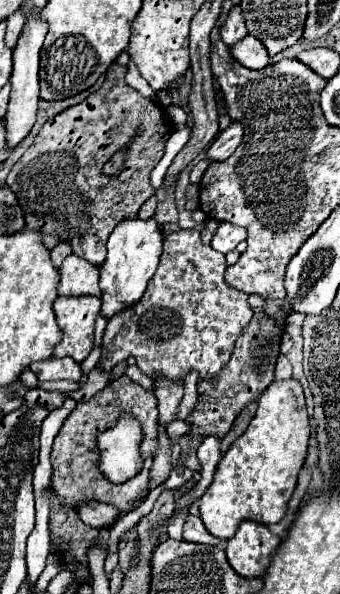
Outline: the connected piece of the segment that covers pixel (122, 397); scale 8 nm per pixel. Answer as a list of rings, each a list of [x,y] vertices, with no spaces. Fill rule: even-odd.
[[[122,374],[118,380],[110,382],[104,390],[94,394],[86,402],[78,402],[76,408],[68,414],[64,420],[58,436],[54,438],[50,462],[52,462],[52,494],[58,498],[60,508],[76,510],[82,502],[106,502],[116,506],[122,514],[138,510],[150,490],[150,466],[154,460],[154,454],[158,450],[158,408],[156,408],[156,396],[152,392],[146,392],[140,384],[132,382],[126,374]],[[122,414],[136,416],[142,424],[144,438],[140,442],[140,456],[142,456],[142,470],[126,480],[124,484],[112,484],[98,468],[98,434],[112,428]]]

